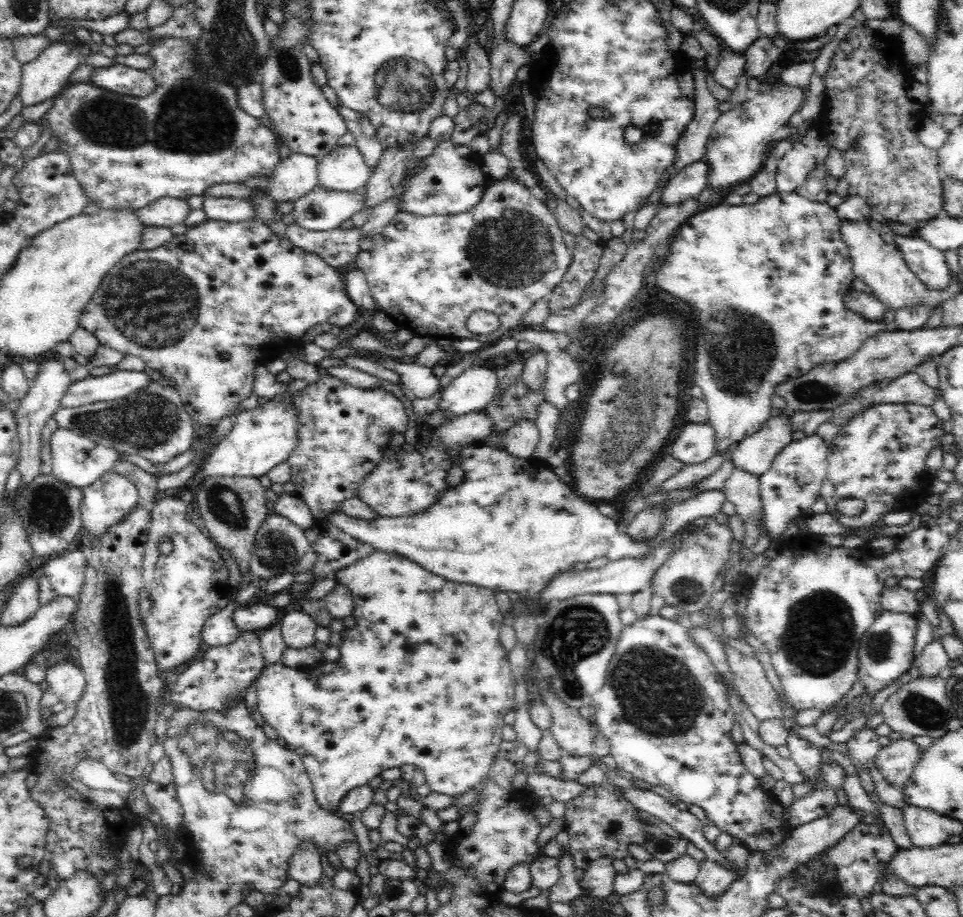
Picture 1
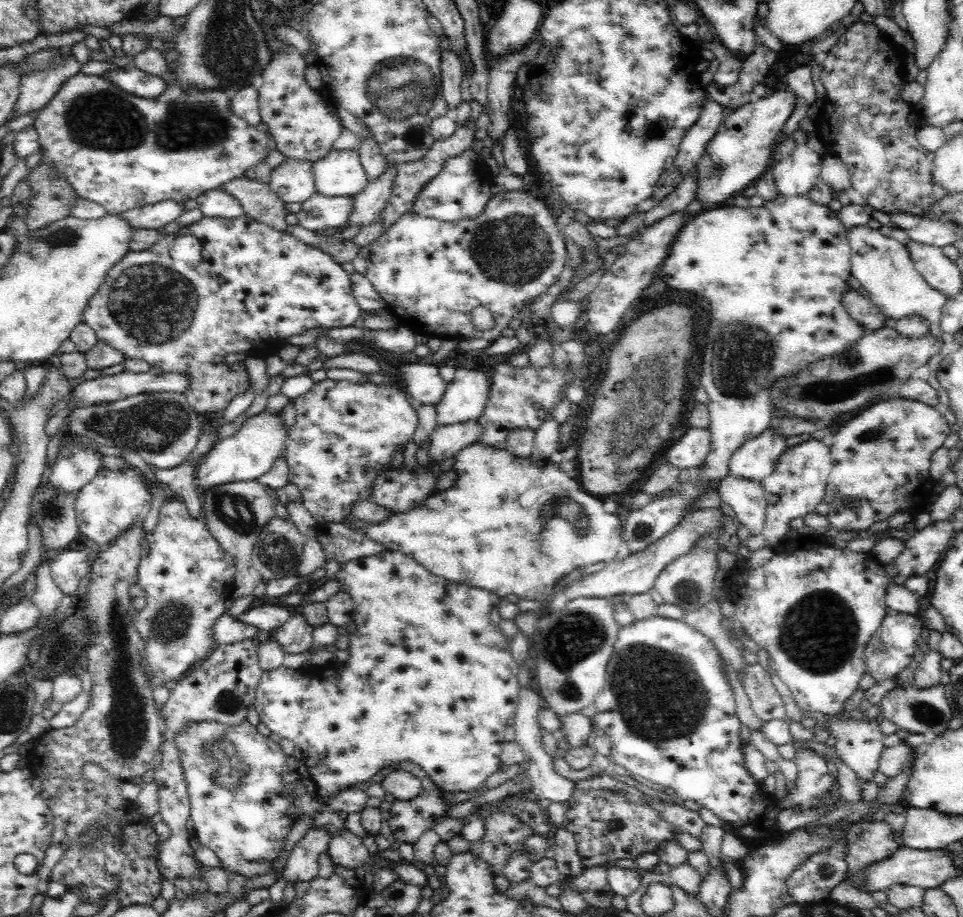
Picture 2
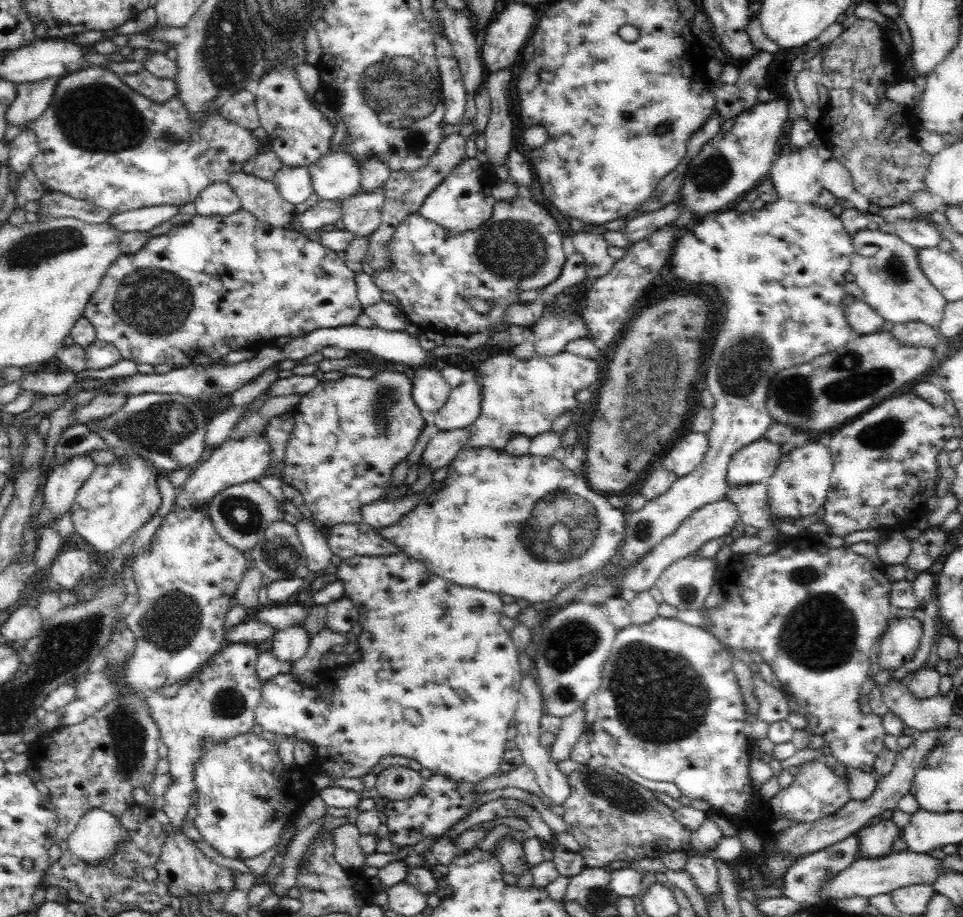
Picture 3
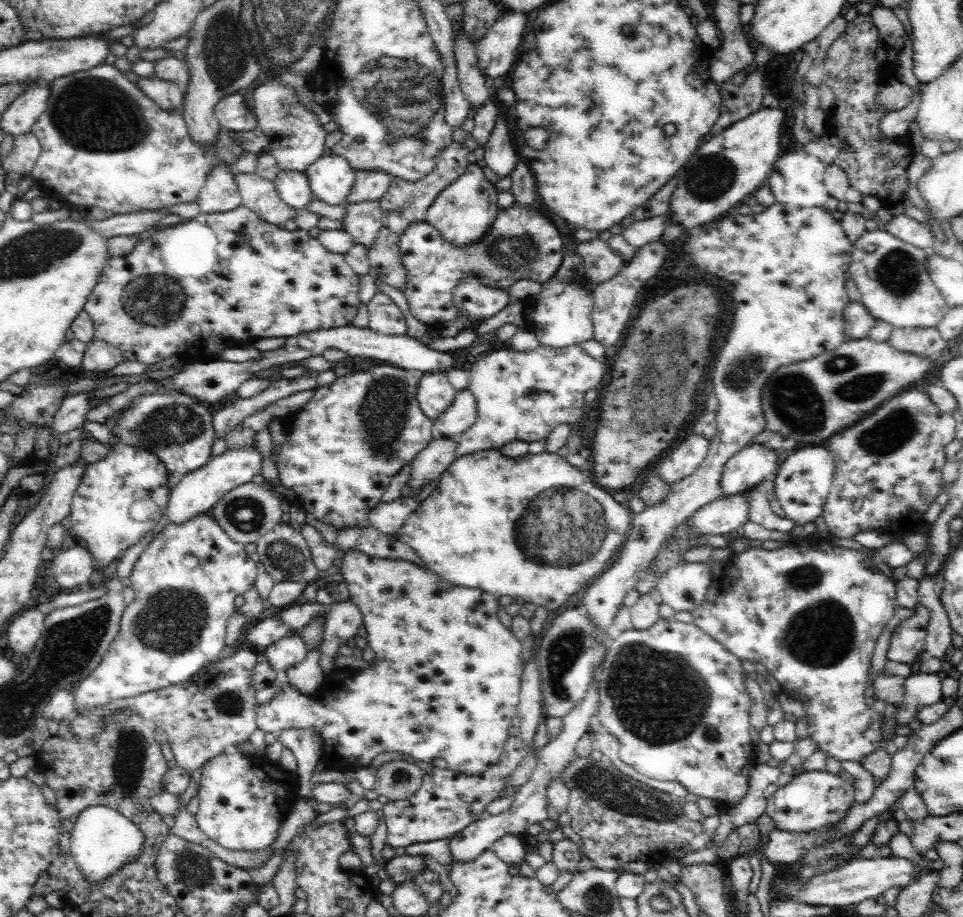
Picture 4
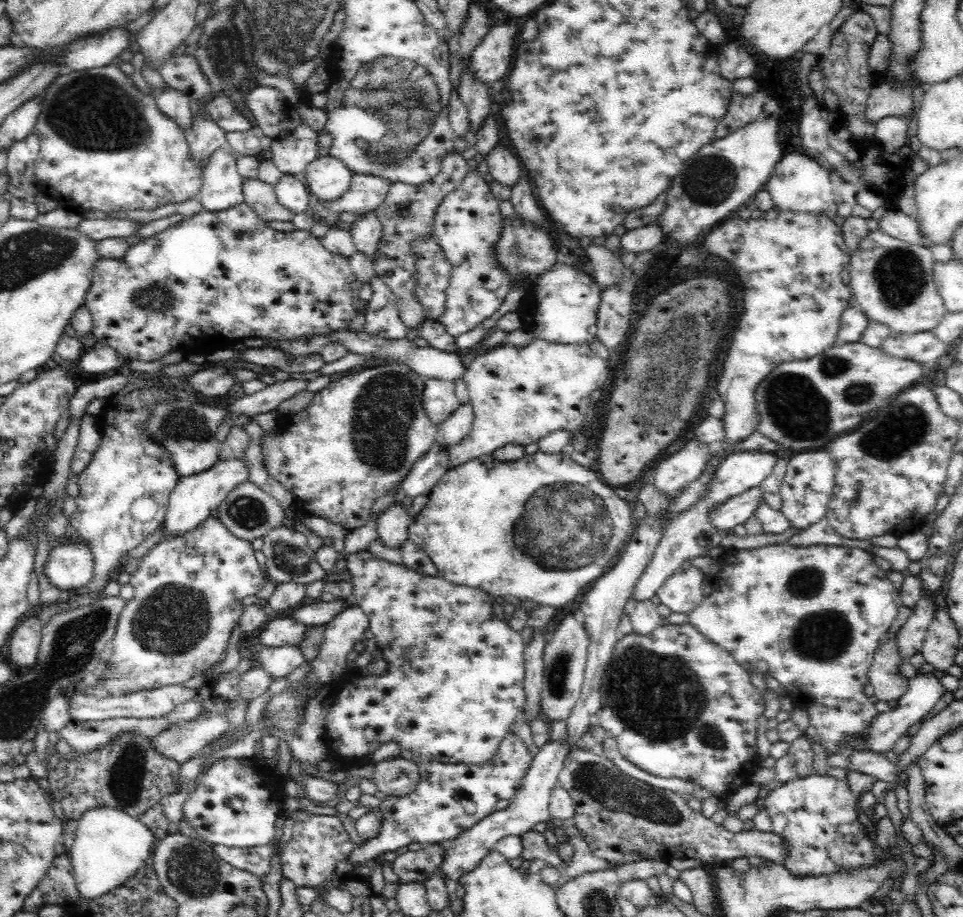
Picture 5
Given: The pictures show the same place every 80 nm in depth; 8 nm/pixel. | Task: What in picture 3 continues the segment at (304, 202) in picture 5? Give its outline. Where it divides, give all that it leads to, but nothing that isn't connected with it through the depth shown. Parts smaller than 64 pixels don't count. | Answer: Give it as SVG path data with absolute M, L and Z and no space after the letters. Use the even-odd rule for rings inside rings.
M286 166L274 172L271 180L280 196L296 205L314 194L314 187L307 166Z

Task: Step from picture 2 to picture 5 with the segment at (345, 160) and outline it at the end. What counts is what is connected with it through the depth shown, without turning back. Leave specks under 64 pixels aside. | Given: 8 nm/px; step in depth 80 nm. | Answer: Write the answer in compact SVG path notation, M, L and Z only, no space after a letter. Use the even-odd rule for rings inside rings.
M319 156L303 170L308 192L320 201L338 200L348 189L353 172L334 156Z

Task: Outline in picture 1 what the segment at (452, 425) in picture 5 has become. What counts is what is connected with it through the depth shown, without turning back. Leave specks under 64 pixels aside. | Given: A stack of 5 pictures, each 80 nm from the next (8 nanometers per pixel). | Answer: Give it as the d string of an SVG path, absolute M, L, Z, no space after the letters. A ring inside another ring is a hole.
M472 364L442 390L440 410L454 418L487 409L497 395L500 376L498 371Z

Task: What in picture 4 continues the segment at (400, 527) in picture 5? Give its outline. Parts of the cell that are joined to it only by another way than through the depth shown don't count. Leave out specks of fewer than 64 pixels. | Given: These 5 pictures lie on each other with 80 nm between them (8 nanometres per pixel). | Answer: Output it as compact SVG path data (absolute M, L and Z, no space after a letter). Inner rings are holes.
M400 495L388 502L380 502L378 506L368 510L368 522L372 523L380 532L392 536L400 530L404 519L420 504L420 500L413 495Z

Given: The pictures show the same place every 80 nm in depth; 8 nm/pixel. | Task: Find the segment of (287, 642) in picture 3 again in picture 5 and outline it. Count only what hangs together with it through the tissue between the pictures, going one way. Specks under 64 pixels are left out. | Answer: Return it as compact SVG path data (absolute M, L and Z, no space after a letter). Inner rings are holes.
M293 644L259 648L255 658L256 663L274 679L287 676L306 662L301 648Z

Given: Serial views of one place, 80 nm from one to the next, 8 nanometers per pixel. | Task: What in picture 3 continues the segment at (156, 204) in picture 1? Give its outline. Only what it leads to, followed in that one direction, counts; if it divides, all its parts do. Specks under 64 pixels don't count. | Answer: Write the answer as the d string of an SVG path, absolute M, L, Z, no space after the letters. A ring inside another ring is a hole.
M160 204L158 206L148 206L121 212L118 215L112 215L108 221L120 232L136 232L136 230L149 232L155 226L168 222L168 220L171 220L178 213L178 206Z

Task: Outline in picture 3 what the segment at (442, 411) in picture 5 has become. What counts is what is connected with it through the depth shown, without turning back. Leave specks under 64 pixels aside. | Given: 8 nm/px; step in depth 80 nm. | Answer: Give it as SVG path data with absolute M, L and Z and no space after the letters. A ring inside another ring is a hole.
M440 365L414 369L411 396L422 414L436 413L450 395L452 387L442 377Z

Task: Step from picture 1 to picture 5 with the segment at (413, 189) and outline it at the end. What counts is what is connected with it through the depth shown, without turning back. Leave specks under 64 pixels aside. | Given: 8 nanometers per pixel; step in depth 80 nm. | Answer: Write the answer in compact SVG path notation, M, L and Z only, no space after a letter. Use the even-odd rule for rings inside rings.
M475 168L469 169L464 180L440 200L434 212L432 235L453 266L447 288L446 312L438 320L451 337L473 330L490 318L502 306L511 289L508 273L494 261L494 244L500 238L503 218L499 202L490 191L490 184Z

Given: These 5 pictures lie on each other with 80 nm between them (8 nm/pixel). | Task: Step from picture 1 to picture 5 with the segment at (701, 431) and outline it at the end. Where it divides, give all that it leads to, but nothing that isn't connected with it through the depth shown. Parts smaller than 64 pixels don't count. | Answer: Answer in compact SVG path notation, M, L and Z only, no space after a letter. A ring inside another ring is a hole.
M697 438L690 439L681 450L663 459L654 470L654 486L672 498L685 485L696 480L709 458L709 445Z

